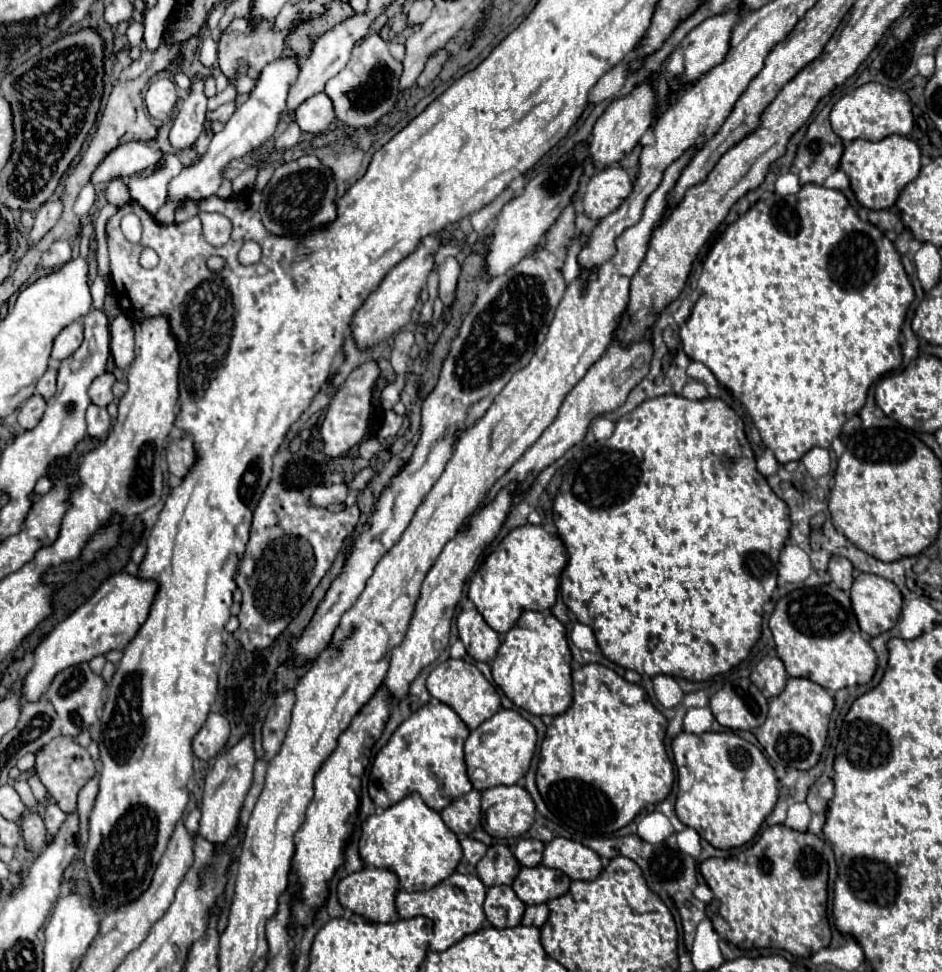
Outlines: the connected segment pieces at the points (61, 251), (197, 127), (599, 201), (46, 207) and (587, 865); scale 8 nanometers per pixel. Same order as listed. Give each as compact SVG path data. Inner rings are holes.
M57 240L51 244L51 248L43 254L41 266L43 268L59 268L61 264L71 260L71 246L67 240Z
M203 78L191 84L191 92L183 100L183 108L177 112L173 120L169 142L175 150L191 148L203 130L205 112L207 112L207 96L203 94L203 88L205 88Z
M609 166L593 174L585 188L583 208L587 218L601 220L615 212L619 204L631 194L631 180L621 166Z
M49 200L49 202L45 202L45 204L35 212L35 226L33 226L33 230L31 230L31 240L33 240L33 244L35 244L37 240L41 240L41 238L55 226L55 222L57 222L59 216L61 216L61 212L63 212L63 202L61 202L61 200Z
M553 838L545 846L543 864L565 872L571 880L595 880L603 868L597 852L567 838Z

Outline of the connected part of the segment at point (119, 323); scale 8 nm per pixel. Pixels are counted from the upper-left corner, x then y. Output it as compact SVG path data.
M123 312L111 322L111 354L115 364L123 370L127 368L135 354L133 354L133 322Z

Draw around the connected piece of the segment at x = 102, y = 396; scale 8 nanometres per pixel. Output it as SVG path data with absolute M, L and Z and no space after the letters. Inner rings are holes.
M105 372L103 376L95 378L89 388L91 402L97 406L107 406L109 402L113 402L113 392L111 392L113 382L115 382L115 376L111 372Z

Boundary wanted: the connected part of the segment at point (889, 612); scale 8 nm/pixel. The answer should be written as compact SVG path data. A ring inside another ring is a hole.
M861 572L851 588L851 600L859 628L869 636L879 636L897 624L903 596L891 580Z

